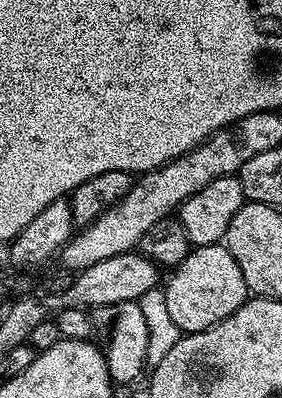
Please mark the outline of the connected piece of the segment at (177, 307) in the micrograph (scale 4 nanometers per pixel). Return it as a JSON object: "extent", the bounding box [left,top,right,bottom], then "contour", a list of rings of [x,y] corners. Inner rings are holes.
{"extent":[163,244,249,334],"contour":[[[226,244],[200,245],[192,248],[186,259],[174,266],[163,293],[170,318],[184,334],[200,333],[233,315],[249,300],[249,290],[237,259],[227,249]]]}

